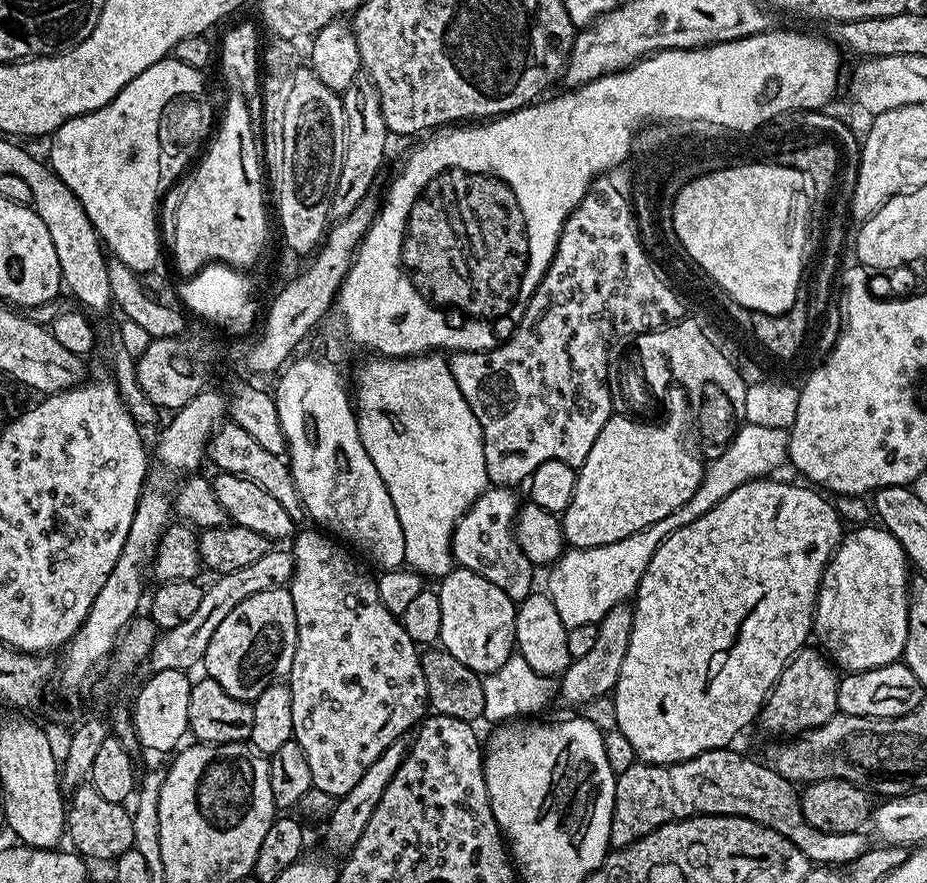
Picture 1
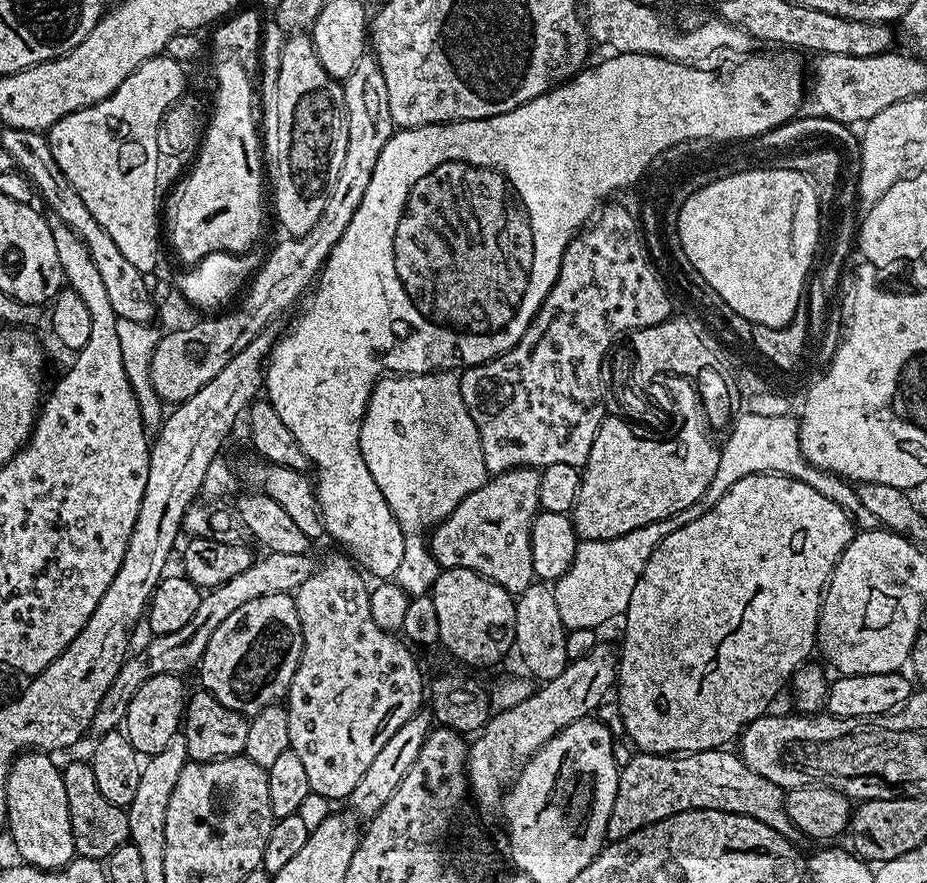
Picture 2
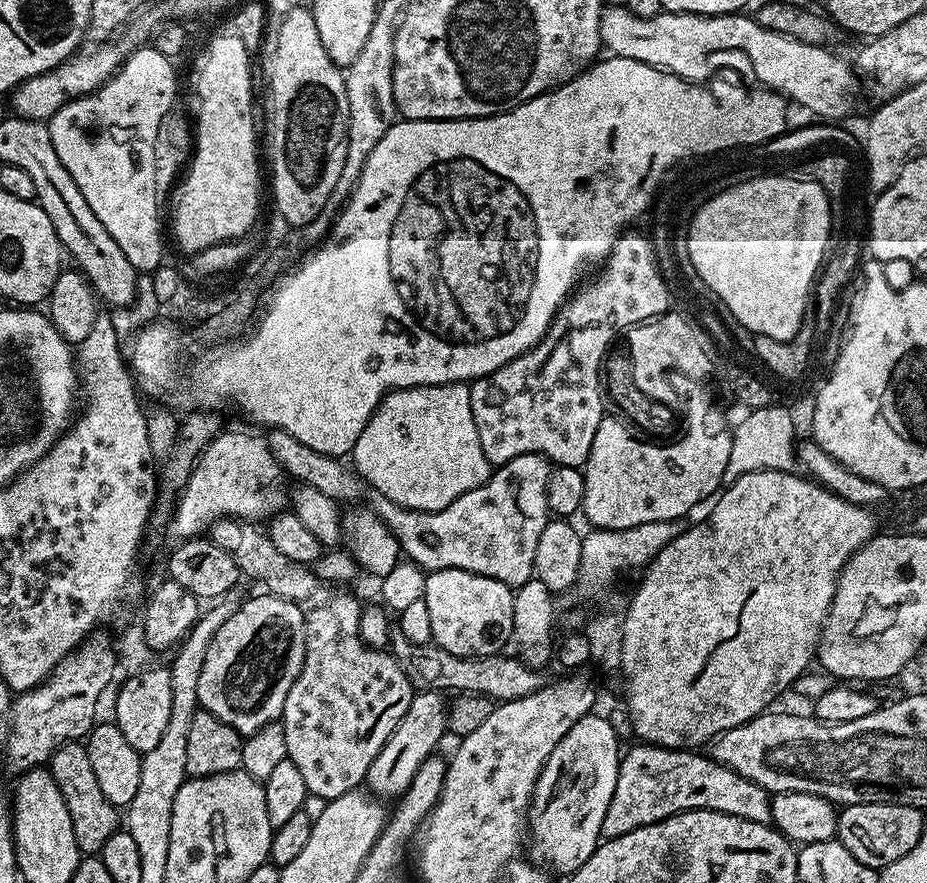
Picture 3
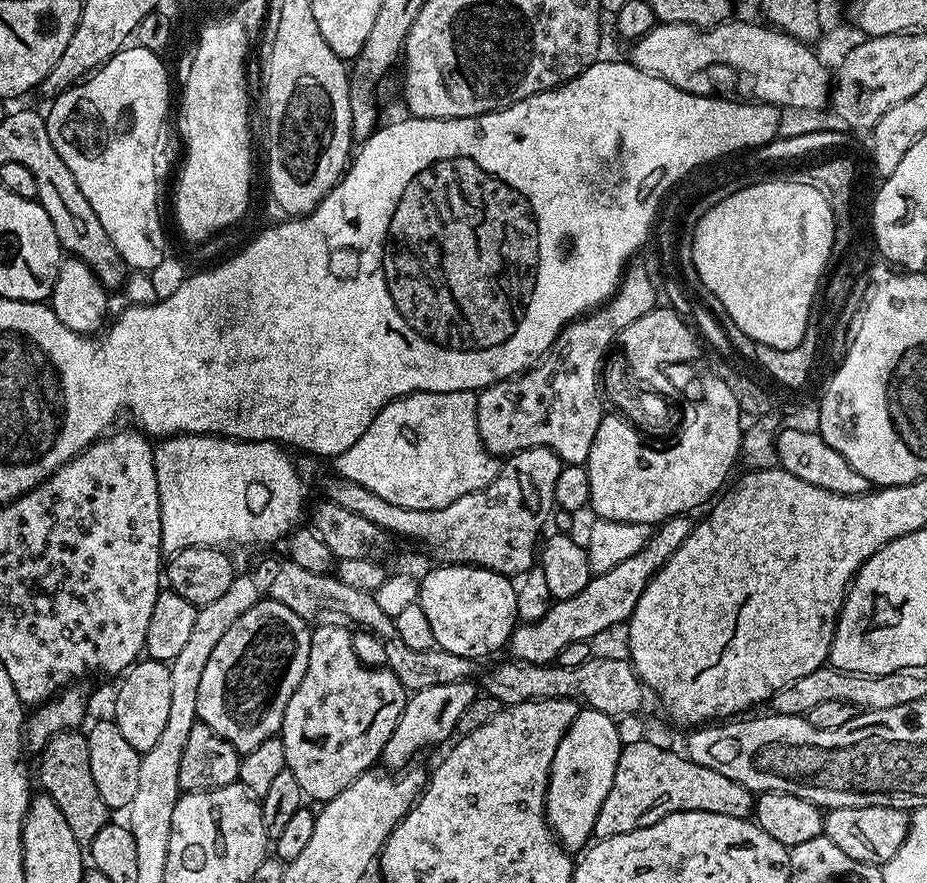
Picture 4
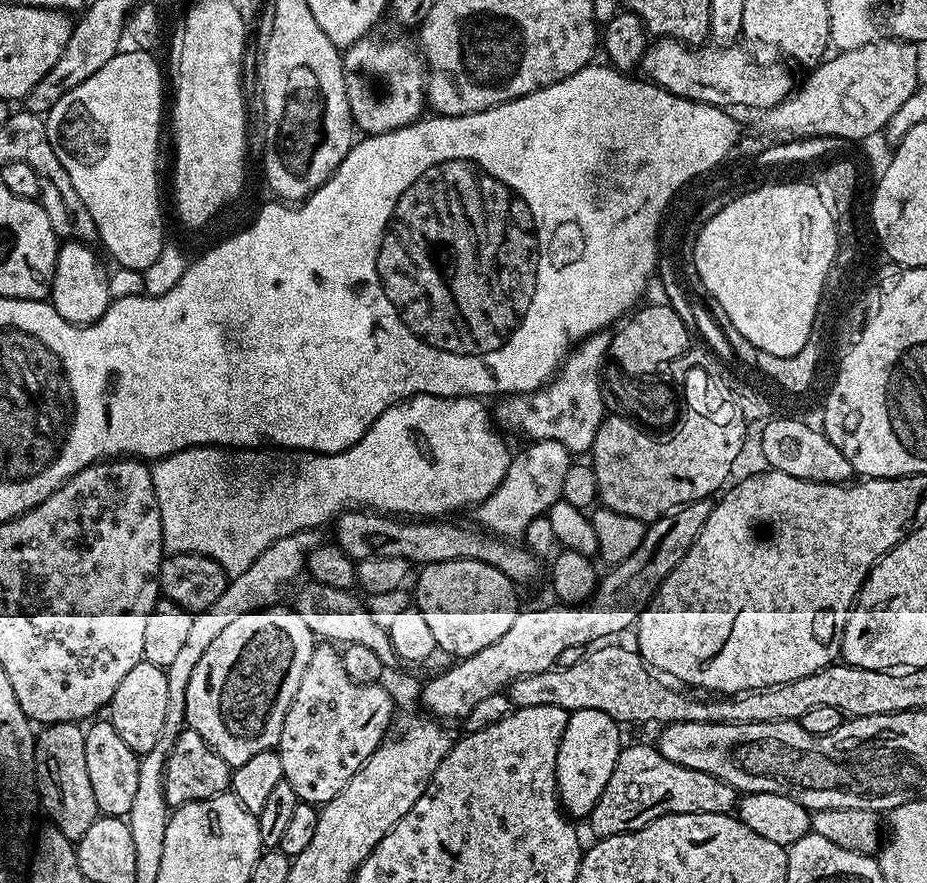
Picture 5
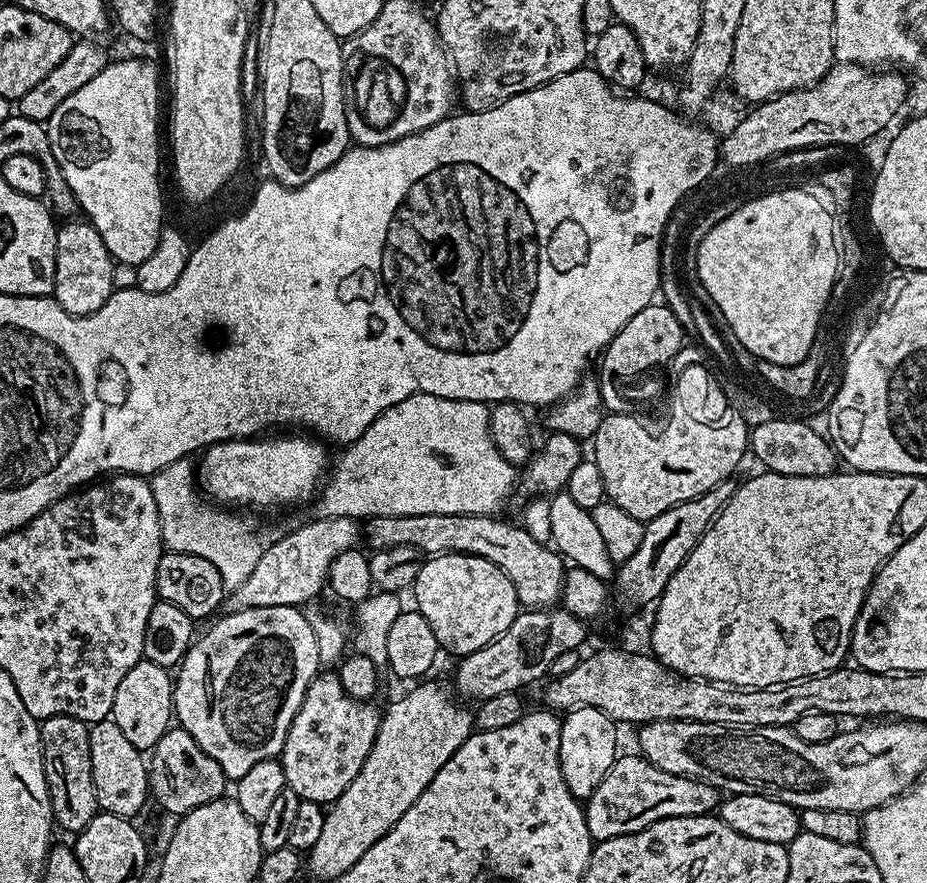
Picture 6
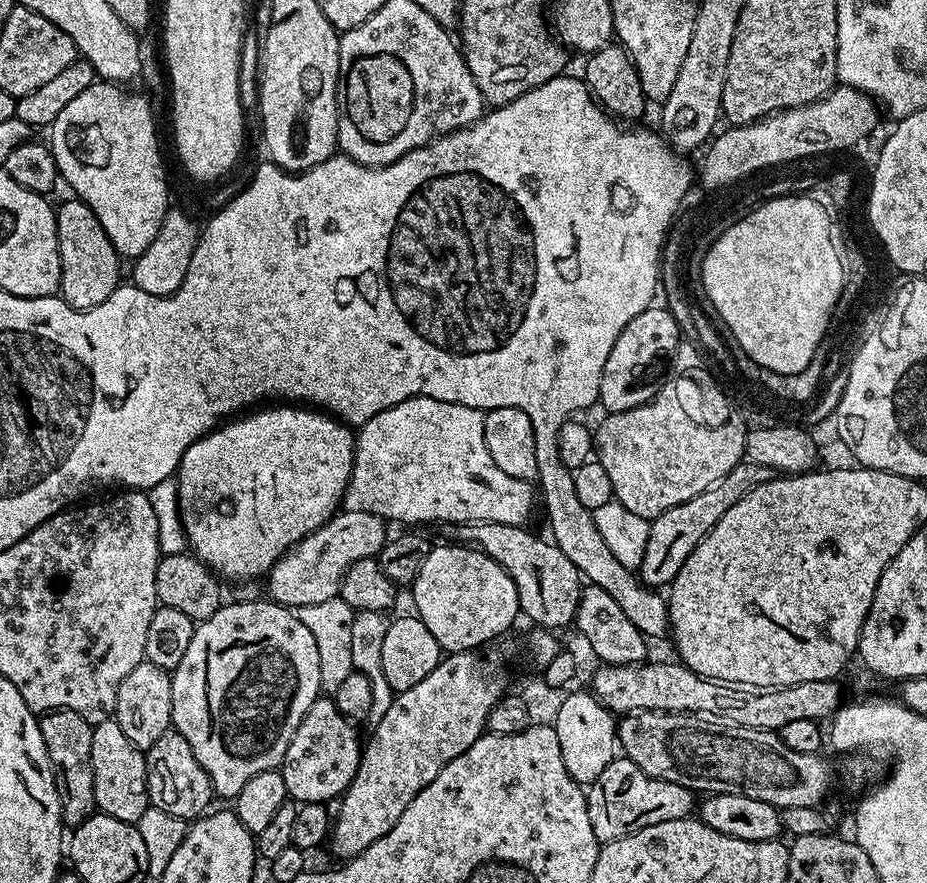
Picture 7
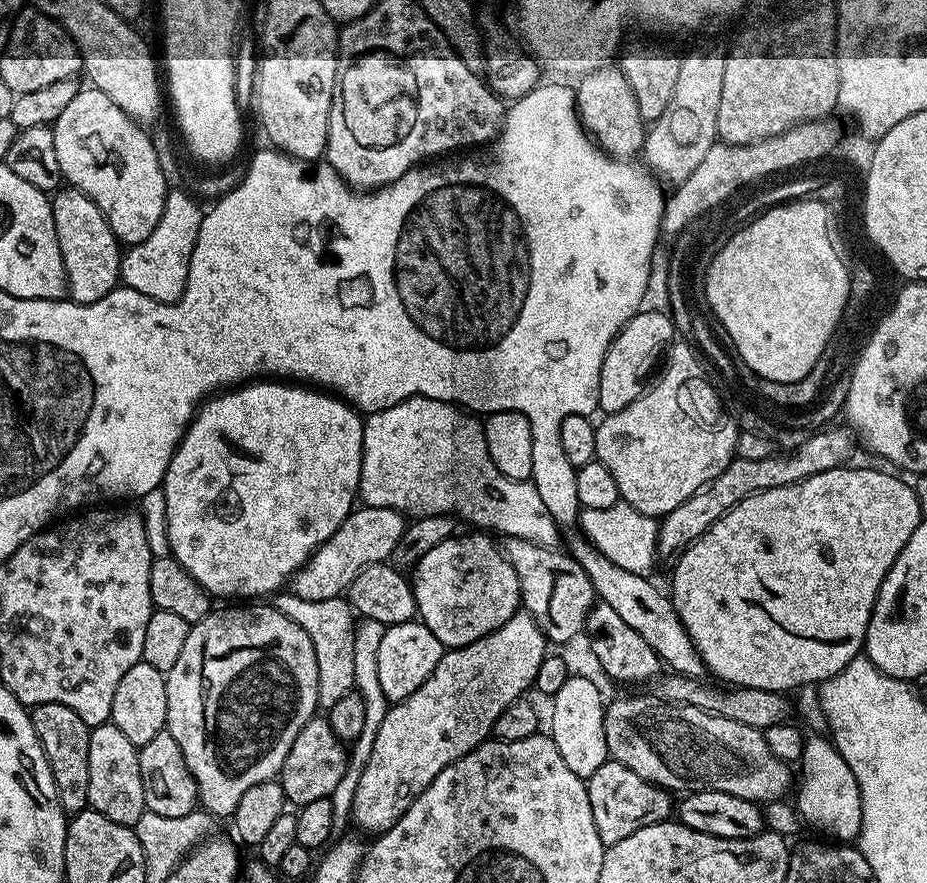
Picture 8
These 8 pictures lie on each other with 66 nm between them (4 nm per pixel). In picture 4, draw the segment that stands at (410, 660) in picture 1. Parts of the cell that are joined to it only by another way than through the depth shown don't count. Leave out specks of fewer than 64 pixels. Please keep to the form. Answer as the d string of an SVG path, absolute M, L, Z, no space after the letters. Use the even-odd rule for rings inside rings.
M324 624L321 628L318 628L318 626L312 628L310 658L306 662L306 674L302 674L302 682L298 682L298 690L294 690L290 702L286 702L286 714L278 733L278 738L286 750L284 767L290 770L290 774L294 774L294 779L298 782L301 793L307 799L309 796L312 800L320 800L319 802L333 800L335 796L342 794L342 790L346 790L346 786L350 786L350 782L354 782L354 778L358 778L362 773L369 771L375 765L372 763L375 760L377 763L383 757L386 742L390 738L390 734L394 734L394 726L398 726L398 718L402 714L409 697L409 693L405 691L402 682L398 680L391 668L388 666L368 667L359 660L352 645L352 638L353 633L351 631L347 632L340 624Z

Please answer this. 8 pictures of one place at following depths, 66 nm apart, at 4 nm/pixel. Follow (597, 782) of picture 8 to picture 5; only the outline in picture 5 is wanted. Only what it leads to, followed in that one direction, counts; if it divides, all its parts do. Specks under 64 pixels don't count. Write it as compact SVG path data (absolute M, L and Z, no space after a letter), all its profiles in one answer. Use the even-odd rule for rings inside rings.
M632 744L629 748L628 745L621 747L620 757L614 766L614 774L610 774L610 782L606 782L606 790L602 790L598 802L592 808L590 823L592 823L593 837L603 838L642 830L642 826L646 826L666 814L731 813L737 804L738 793L726 782L722 782L702 770L690 770L678 762L670 762L670 758L663 756L659 747L652 745L651 748L648 744Z

